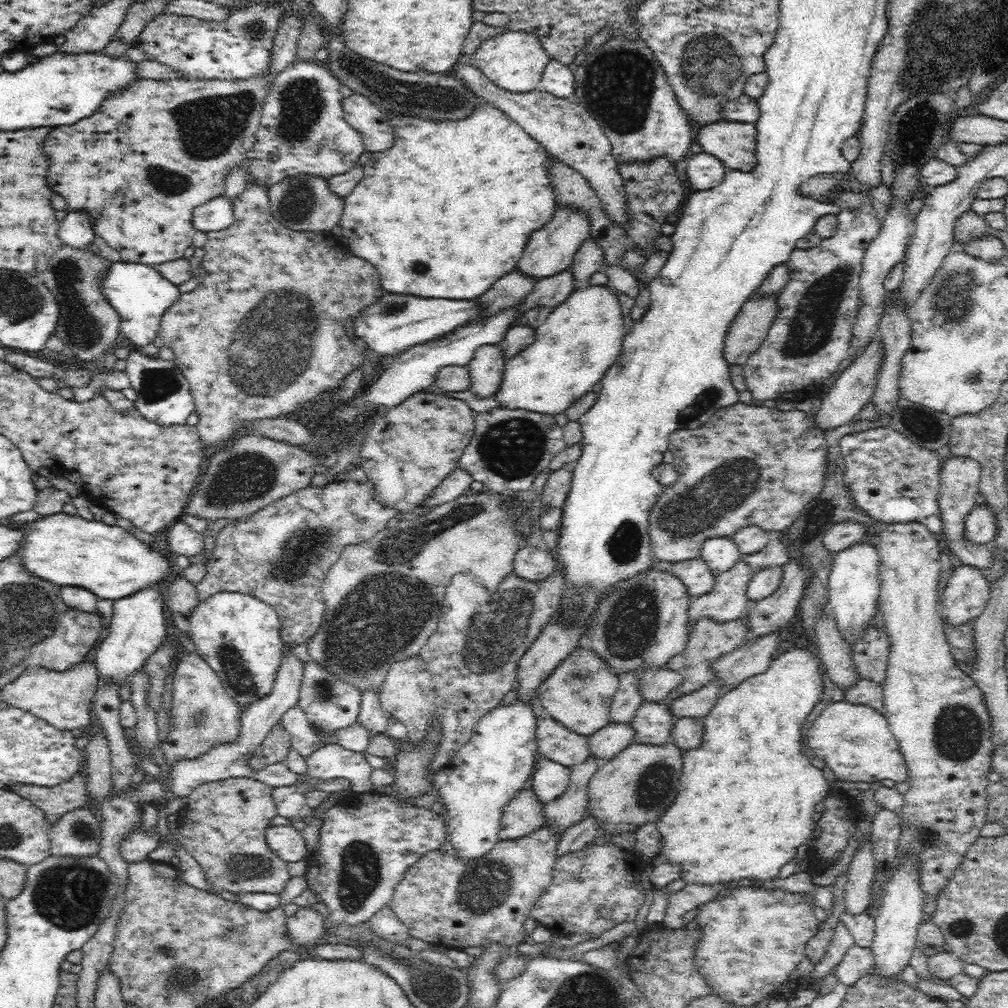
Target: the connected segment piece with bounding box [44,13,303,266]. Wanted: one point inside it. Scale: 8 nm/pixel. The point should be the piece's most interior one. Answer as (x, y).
(156, 149)

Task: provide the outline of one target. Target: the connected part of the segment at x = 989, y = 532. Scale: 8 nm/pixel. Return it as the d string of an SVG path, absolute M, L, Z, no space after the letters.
M988 505L974 507L964 520L964 537L972 543L989 546L996 532L996 513Z

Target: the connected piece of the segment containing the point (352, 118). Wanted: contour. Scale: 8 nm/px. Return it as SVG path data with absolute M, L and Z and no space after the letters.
M354 93L343 98L345 120L361 134L365 151L371 154L388 150L394 144L389 114L365 96Z

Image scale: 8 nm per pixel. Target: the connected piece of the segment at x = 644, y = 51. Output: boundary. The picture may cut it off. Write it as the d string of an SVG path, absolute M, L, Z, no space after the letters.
M623 34L611 36L592 54L587 54L581 65L572 66L575 74L576 102L591 114L604 130L612 144L612 155L620 162L650 162L658 156L665 156L674 165L682 162L690 152L690 124L682 111L672 85L668 82L660 61L656 60L648 45L640 38L629 40Z

